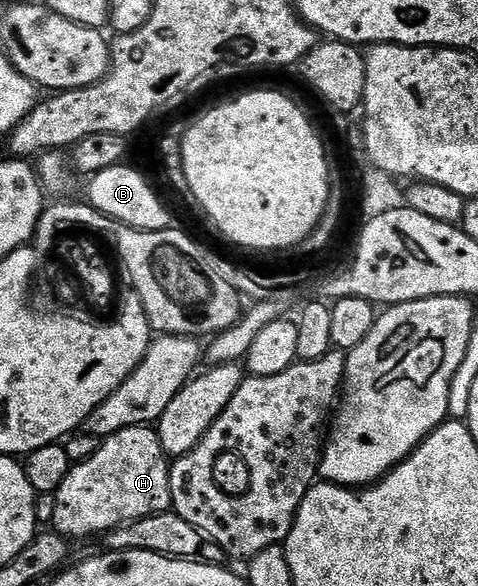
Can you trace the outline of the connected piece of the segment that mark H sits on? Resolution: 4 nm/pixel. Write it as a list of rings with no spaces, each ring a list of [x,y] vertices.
[[[150,425],[129,427],[101,440],[88,461],[71,466],[52,502],[53,530],[70,541],[86,541],[91,538],[89,535],[102,537],[135,519],[171,510],[170,467],[163,456],[157,430]]]

